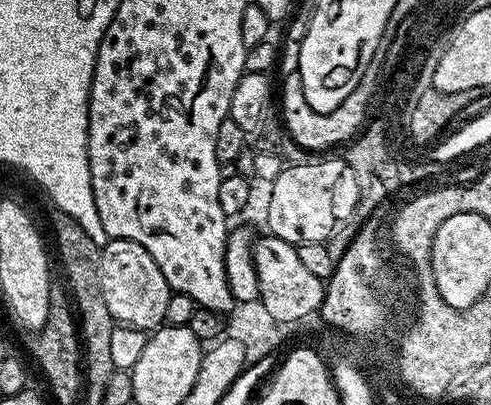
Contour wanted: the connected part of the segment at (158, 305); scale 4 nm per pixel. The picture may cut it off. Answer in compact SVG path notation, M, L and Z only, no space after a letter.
M108 239L99 253L101 294L105 294L105 306L120 325L129 328L154 330L165 321L165 306L172 296L171 287L161 274L161 266L153 262L153 254L137 242Z

